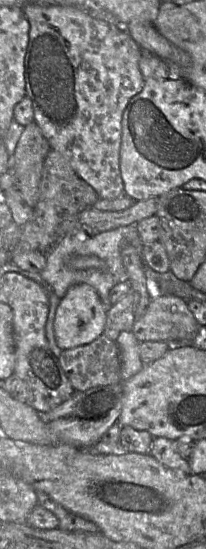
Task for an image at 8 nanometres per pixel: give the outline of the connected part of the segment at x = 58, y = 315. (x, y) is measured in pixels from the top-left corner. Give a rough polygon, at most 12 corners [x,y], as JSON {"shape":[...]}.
{"shape":[[88,284],[60,298],[54,335],[61,350],[104,333],[105,308]]}

